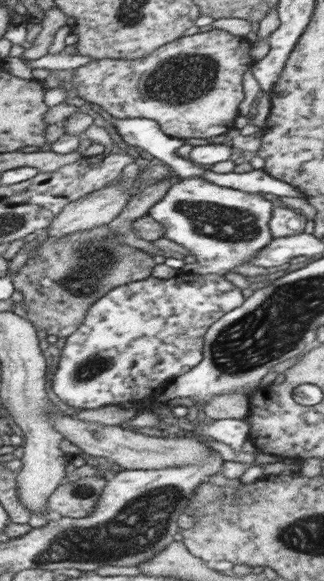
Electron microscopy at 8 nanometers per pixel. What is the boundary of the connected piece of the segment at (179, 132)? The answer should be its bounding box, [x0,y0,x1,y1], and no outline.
[72,29,251,138]

